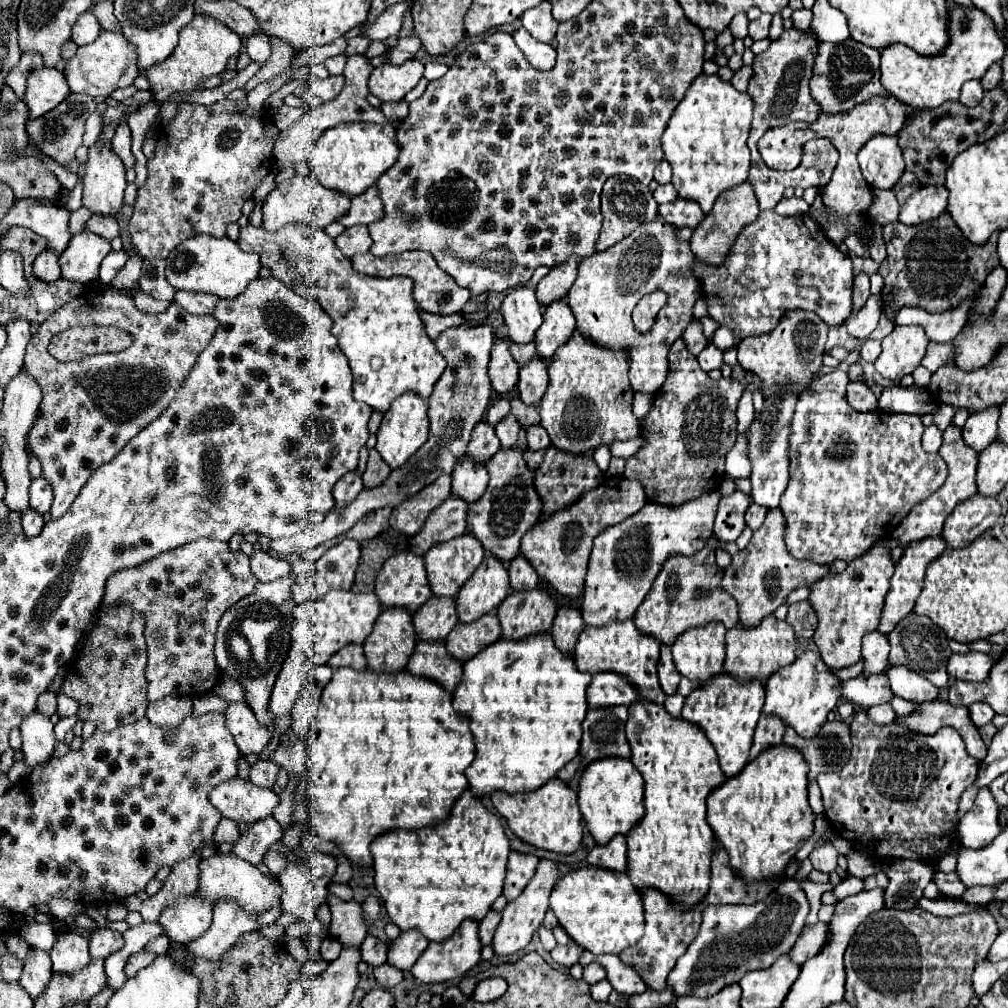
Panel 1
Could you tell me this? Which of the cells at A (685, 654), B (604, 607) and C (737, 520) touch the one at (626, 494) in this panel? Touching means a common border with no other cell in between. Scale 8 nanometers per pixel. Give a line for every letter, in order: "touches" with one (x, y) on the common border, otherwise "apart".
A: apart
B: touches (598, 535)
C: apart

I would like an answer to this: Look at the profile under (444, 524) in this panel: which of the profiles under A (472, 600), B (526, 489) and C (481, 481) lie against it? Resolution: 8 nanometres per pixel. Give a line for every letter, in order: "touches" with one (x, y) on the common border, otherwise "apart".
A: apart
B: touches (466, 517)
C: touches (460, 498)

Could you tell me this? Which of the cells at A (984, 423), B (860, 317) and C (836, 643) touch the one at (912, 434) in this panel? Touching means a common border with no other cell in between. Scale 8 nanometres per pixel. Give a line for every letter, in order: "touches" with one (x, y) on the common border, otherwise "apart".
A: apart
B: apart
C: touches (867, 550)

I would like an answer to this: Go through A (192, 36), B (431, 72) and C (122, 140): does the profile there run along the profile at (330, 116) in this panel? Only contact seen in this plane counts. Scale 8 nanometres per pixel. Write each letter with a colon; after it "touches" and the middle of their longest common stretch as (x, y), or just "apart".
A: apart
B: apart
C: apart

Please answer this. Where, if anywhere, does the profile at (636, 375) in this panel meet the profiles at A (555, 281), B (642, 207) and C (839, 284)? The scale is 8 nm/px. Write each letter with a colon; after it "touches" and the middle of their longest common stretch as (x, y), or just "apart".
A: touches (576, 278)
B: touches (629, 234)
C: touches (696, 278)

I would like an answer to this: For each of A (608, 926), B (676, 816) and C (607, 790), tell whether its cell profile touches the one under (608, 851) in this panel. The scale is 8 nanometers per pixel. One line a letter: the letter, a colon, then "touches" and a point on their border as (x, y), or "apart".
A: touches (605, 869)
B: touches (627, 853)
C: touches (610, 839)

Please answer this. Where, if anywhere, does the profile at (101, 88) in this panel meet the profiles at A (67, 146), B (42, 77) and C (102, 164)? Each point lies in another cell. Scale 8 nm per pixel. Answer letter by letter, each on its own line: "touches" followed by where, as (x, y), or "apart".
A: touches (82, 93)
B: touches (66, 81)
C: apart

